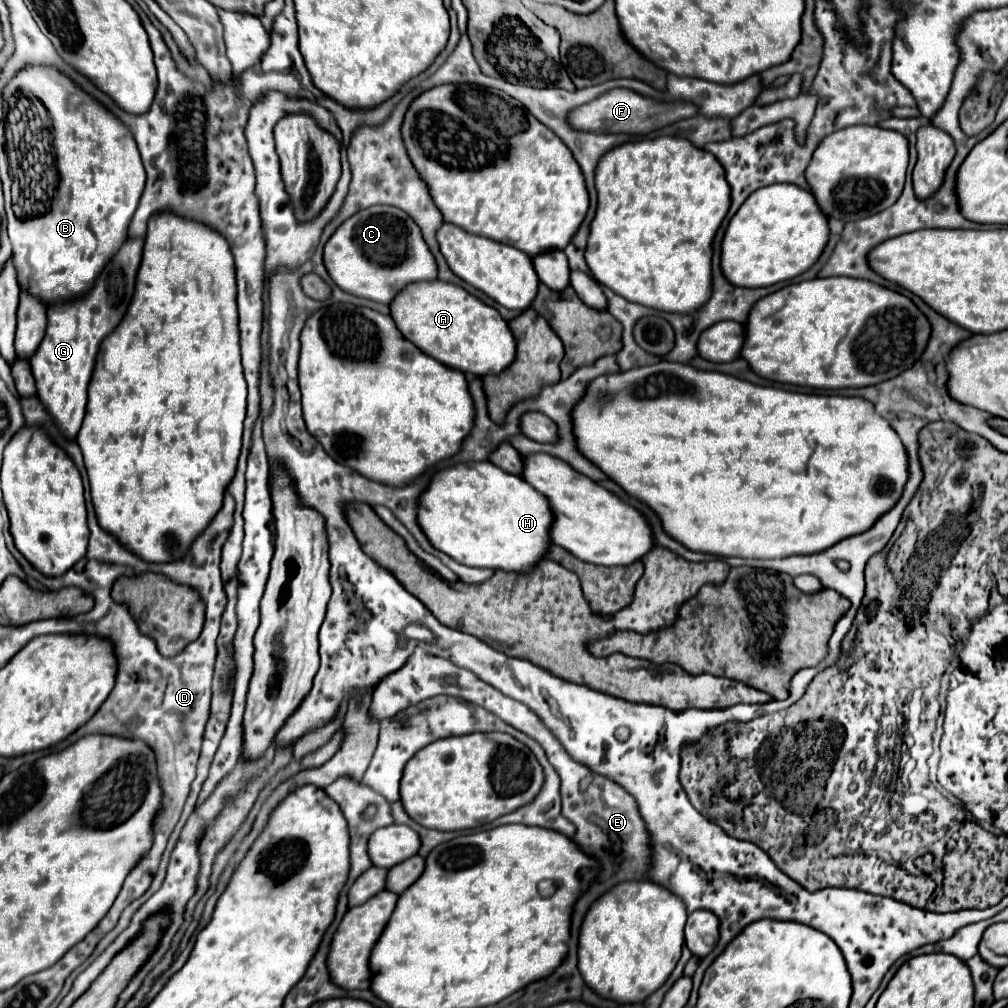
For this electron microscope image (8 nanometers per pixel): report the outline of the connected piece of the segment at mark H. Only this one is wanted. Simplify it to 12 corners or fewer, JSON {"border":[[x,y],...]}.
{"border":[[492,462],[438,470],[430,544],[464,566],[530,570],[552,512]]}

